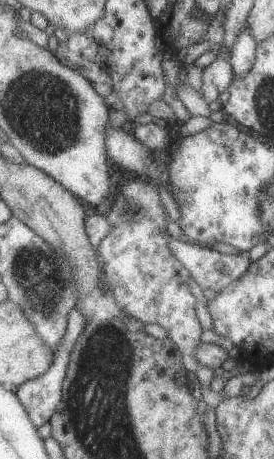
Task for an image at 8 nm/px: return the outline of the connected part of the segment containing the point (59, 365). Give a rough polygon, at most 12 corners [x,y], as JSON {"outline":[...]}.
{"outline":[[76,307],[53,367],[16,393],[36,428],[61,403],[75,342],[87,325]]}

